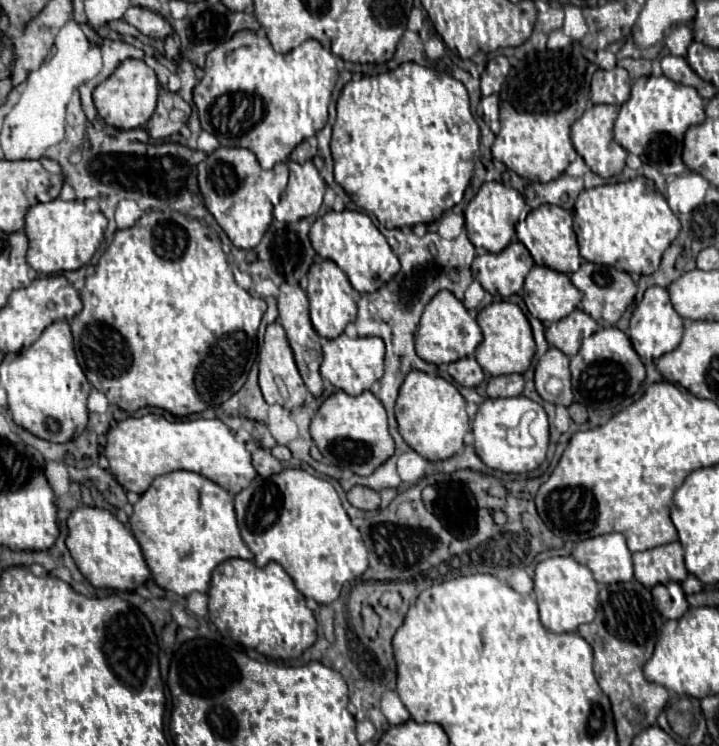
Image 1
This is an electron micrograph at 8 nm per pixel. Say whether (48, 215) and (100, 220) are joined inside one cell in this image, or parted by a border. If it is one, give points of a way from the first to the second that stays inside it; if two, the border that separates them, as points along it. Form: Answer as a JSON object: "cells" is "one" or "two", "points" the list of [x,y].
{"cells":"one","points":[[46,216],[53,225],[59,229],[78,231]]}

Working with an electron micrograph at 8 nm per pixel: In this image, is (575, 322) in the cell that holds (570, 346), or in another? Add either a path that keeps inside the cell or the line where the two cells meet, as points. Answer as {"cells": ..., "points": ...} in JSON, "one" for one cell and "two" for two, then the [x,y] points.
{"cells":"one","points":[[573,333]]}

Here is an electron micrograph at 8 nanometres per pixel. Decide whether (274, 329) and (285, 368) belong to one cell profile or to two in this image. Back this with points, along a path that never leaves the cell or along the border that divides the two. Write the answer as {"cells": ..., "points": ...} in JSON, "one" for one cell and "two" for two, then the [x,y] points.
{"cells":"one","points":[[281,367]]}

